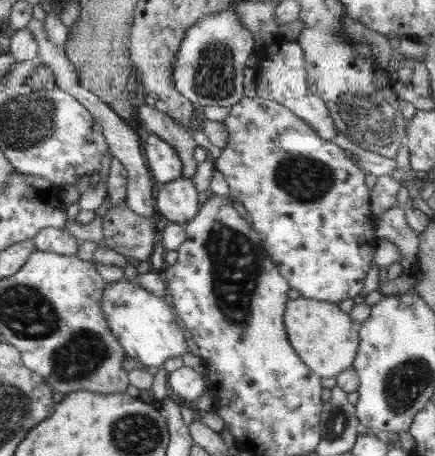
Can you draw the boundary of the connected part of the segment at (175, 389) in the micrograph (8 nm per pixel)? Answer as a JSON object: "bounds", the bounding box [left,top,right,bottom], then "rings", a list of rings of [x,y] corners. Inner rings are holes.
{"bounds":[167,366,208,405],"rings":[[[189,366],[180,367],[180,370],[176,369],[168,375],[167,386],[169,393],[176,394],[189,405],[198,402],[200,396],[202,396],[208,388],[206,384],[204,384],[202,375]]]}

